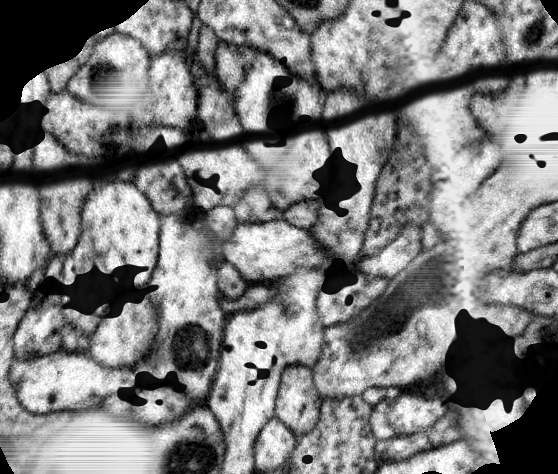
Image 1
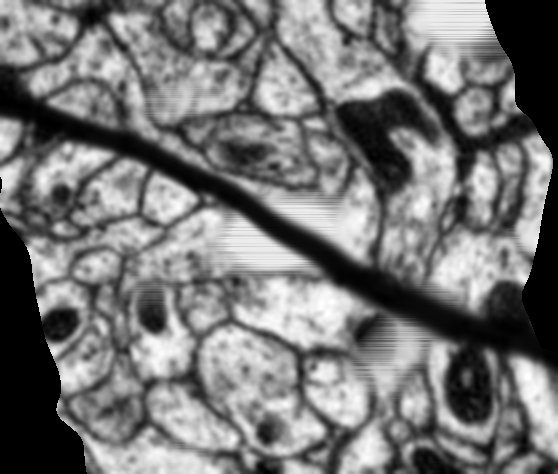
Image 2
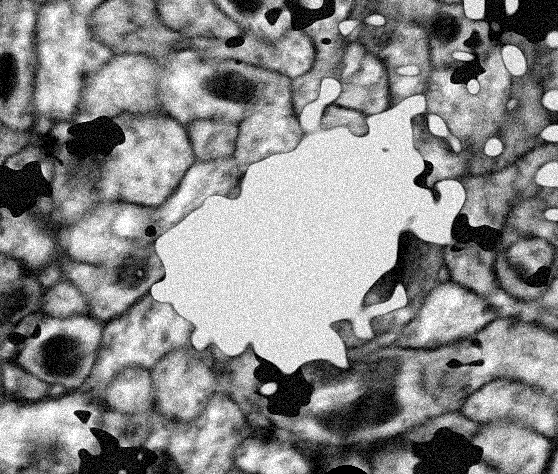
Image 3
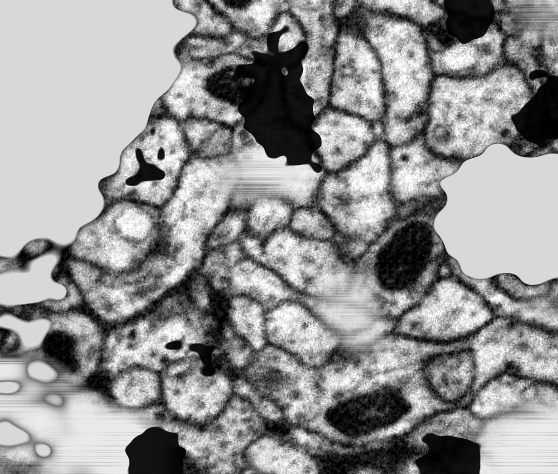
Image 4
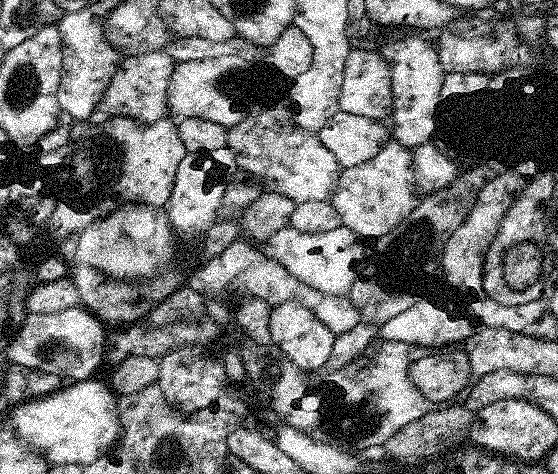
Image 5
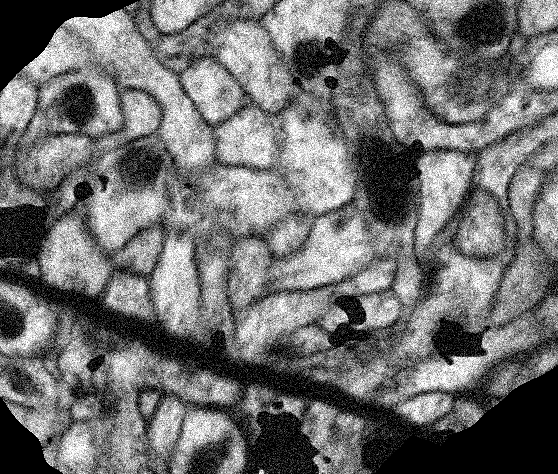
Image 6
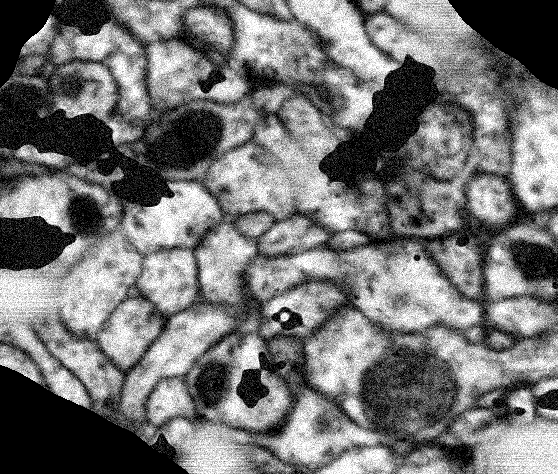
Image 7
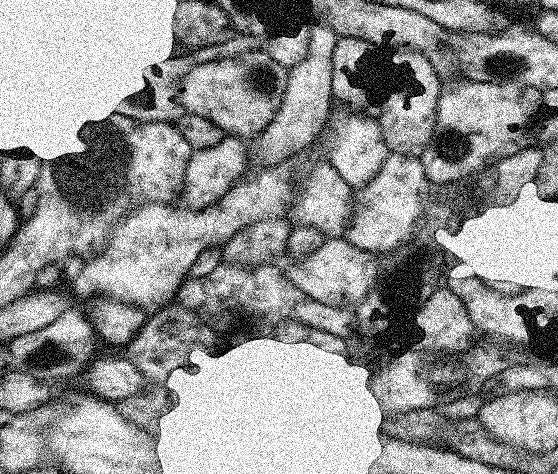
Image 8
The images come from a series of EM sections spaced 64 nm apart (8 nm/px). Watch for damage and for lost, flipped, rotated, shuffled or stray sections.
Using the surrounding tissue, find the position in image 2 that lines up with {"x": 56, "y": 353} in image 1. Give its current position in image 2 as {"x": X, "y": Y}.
{"x": 327, "y": 467}

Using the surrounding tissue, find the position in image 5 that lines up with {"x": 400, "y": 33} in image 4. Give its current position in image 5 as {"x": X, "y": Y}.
{"x": 408, "y": 38}

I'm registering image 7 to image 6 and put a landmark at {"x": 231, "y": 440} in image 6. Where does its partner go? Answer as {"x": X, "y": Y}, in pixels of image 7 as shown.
{"x": 508, "y": 239}

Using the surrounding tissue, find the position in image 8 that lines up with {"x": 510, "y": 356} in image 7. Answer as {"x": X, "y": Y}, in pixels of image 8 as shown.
{"x": 33, "y": 269}

